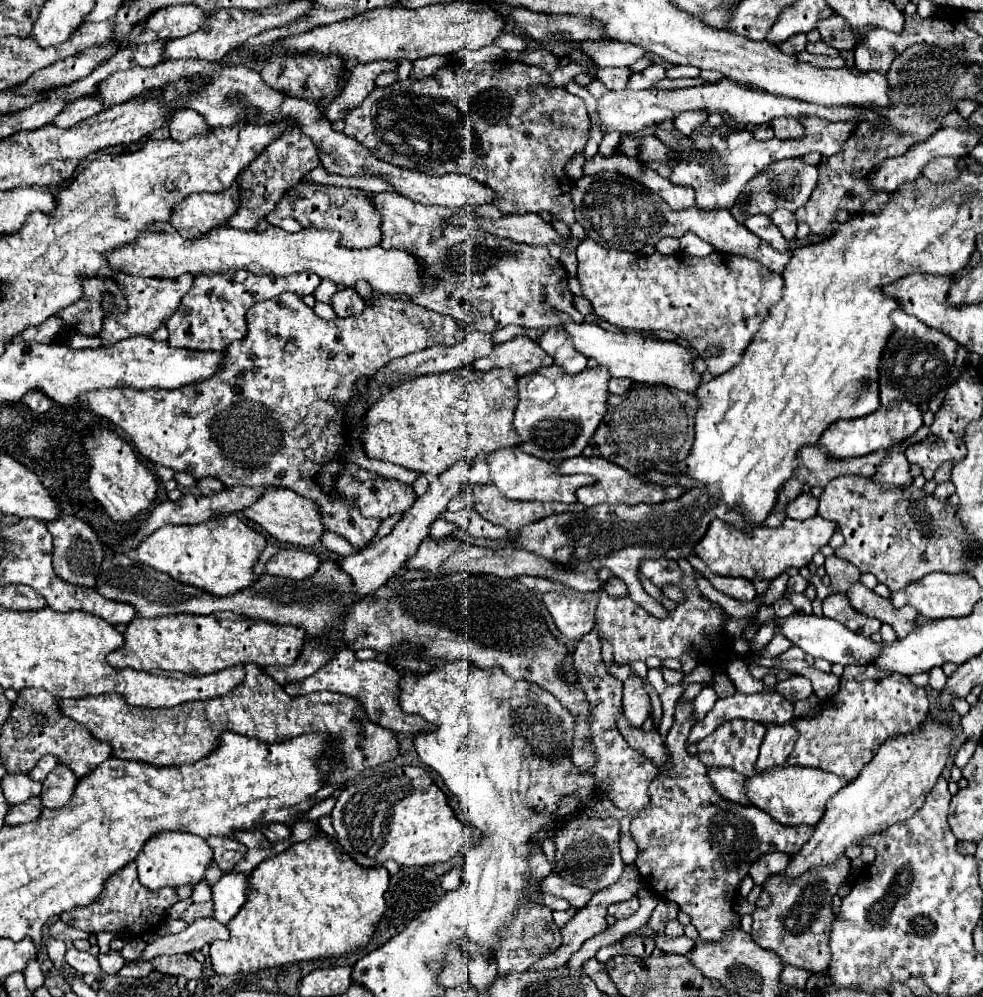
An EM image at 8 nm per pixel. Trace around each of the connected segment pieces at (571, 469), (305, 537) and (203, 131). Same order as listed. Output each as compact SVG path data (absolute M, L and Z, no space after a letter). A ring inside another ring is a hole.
M575 456L575 458L569 458L569 460L563 460L559 464L559 474L575 474L575 472L583 472L583 474L591 474L597 478L595 484L591 486L583 486L579 488L579 502L589 508L589 506L595 506L595 504L659 504L659 502L665 502L665 500L675 500L677 496L681 496L685 490L679 488L679 486L657 486L657 484L651 484L651 482L643 482L639 476L631 476L625 468L617 466L617 464L609 464L607 460L601 460L601 458L585 458L585 456Z
M267 490L265 496L261 496L261 500L257 504L253 504L251 508L245 510L245 516L251 518L253 522L257 522L263 530L267 530L277 542L281 544L289 544L289 546L301 546L301 548L313 548L315 544L321 542L321 536L325 534L325 526L321 522L321 512L319 506L305 498L299 496L293 490Z
M189 108L177 110L173 120L169 122L169 130L171 130L171 138L173 140L189 140L191 136L207 136L209 134L209 124L205 122L205 116L201 116L199 112L193 112Z

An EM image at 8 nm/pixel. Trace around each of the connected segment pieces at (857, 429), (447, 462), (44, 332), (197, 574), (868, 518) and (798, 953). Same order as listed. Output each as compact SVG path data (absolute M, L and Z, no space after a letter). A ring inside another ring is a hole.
M903 400L903 402L892 402L887 407L880 405L875 414L869 414L857 420L839 420L837 424L833 424L833 428L829 428L829 432L825 432L825 436L821 436L819 444L823 450L827 450L827 456L835 460L859 458L859 456L877 452L879 448L887 450L891 446L889 438L895 442L901 442L907 436L915 434L921 426L923 426L923 414L919 412L919 408Z
M459 368L441 374L419 376L417 380L409 380L395 388L389 388L381 394L381 398L371 404L363 418L361 442L363 450L369 458L385 460L427 476L437 476L445 472L459 460L467 460L473 464L479 452L495 452L503 448L513 448L519 444L519 436L513 428L513 408L517 406L517 376L507 368L493 370L475 370L475 368Z
M51 316L45 324L41 324L41 326L37 326L37 328L27 328L27 330L21 334L21 338L23 338L25 342L35 340L35 342L41 342L41 344L51 344L53 338L57 336L57 332L59 332L61 328L63 328L63 322L57 320L57 316Z
M217 514L201 524L159 528L139 544L137 556L141 562L179 582L205 588L215 596L225 596L253 584L253 562L259 558L263 548L265 536L261 532L247 526L235 514Z
M839 476L819 496L819 514L837 522L845 536L845 544L835 550L835 556L851 562L861 572L875 574L893 592L931 572L961 572L965 532L957 524L955 508L949 502L937 504L923 490L909 486L897 488L897 492L881 492L871 478Z
M841 860L841 864L837 864L837 868L817 868L817 872L805 872L805 876L799 876L797 880L793 880L793 884L781 884L781 880L777 880L777 876L771 876L769 884L765 884L765 888L769 888L769 892L773 892L773 904L769 908L757 908L753 912L751 936L761 948L767 948L767 950L779 954L783 966L797 966L797 968L809 970L813 974L823 974L829 968L829 956L831 956L829 924L833 920L831 900L837 894L837 888L849 876L845 872L845 864L849 864L849 860Z

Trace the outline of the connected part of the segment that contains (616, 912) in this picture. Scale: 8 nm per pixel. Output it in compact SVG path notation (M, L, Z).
M633 898L633 900L629 900L629 902L611 904L611 906L609 906L609 914L615 916L615 918L625 918L625 916L631 916L637 908L639 908L639 900Z

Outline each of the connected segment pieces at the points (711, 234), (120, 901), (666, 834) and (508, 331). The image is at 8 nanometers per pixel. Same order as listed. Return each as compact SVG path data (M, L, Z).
M595 174L583 176L573 184L573 202L577 212L577 222L587 230L589 238L605 248L621 248L625 252L639 252L647 244L657 244L663 236L683 236L685 232L697 234L701 240L709 242L717 252L739 254L765 264L771 272L783 274L785 264L791 258L791 250L779 252L743 224L739 224L731 212L701 212L697 208L671 210L659 196L643 188L621 174Z
M127 864L121 872L117 872L113 878L109 878L109 884L105 884L105 892L101 894L101 900L97 900L97 904L93 904L93 908L77 908L77 912L65 912L65 916L61 916L61 920L67 926L75 926L75 928L81 928L91 934L117 932L123 936L141 936L145 932L155 930L163 922L167 910L177 900L179 898L173 888L163 888L159 892L151 892L145 886L141 886L135 864Z
M677 702L675 722L665 740L673 768L663 768L657 782L649 788L651 810L631 820L631 834L639 846L635 866L645 888L651 888L663 900L675 902L679 910L689 914L701 938L719 940L737 918L733 900L751 864L763 856L763 852L799 852L813 828L785 828L785 824L777 824L767 812L729 802L713 792L705 764L687 752L689 732L691 702Z
M505 326L505 328L499 328L497 332L491 332L491 336L497 344L505 342L505 340L511 340L513 336L519 336L519 334L523 334L523 328L517 328L517 326Z

